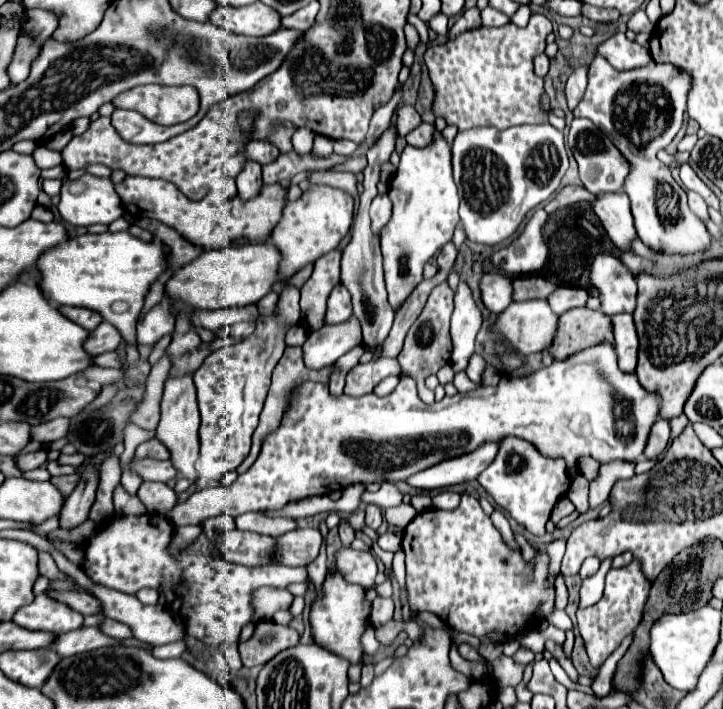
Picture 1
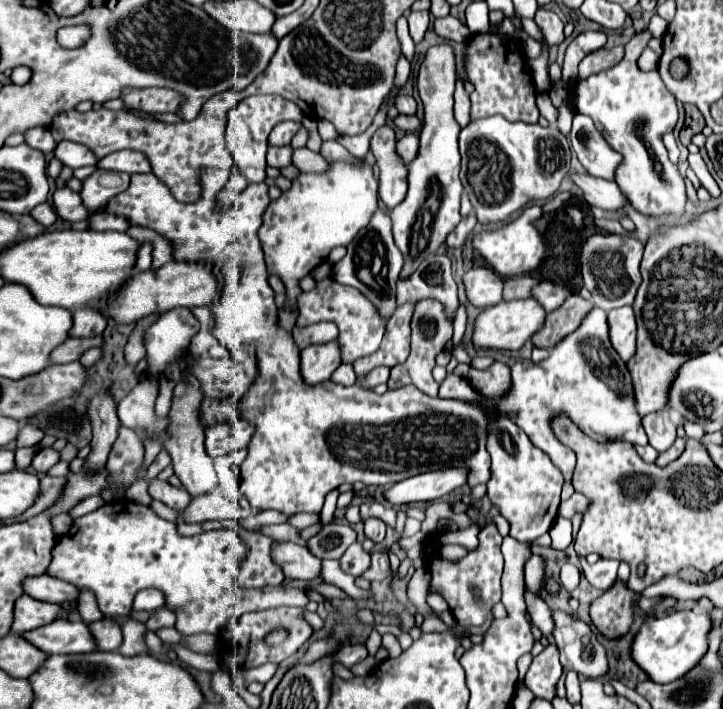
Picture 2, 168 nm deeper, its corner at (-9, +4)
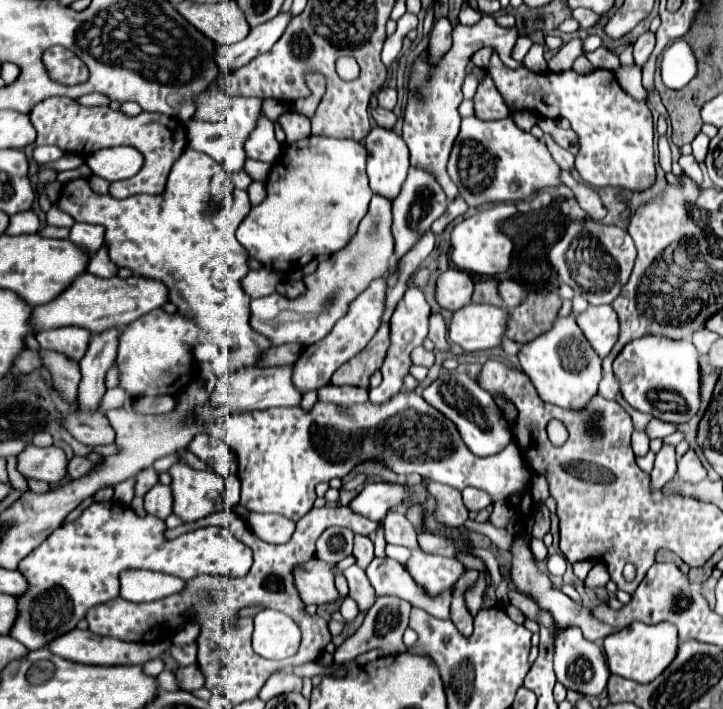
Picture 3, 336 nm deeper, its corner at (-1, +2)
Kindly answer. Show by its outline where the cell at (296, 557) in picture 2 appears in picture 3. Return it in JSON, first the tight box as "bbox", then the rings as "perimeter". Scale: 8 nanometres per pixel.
{"bbox":[295,558,339,604],"perimeter":[[[313,558],[295,568],[295,586],[305,604],[335,604],[339,592],[333,584],[331,564]]]}

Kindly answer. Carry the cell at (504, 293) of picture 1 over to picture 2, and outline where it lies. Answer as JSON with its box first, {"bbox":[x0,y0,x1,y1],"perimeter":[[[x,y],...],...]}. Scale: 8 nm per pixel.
{"bbox":[463,268,503,308],"perimeter":[[[473,268],[465,272],[463,282],[473,306],[489,308],[503,300],[503,278],[493,268]]]}

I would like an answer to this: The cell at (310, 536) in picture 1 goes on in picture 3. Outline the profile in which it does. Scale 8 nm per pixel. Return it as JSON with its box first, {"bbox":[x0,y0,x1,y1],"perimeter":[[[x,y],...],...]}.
{"bbox":[317,526,355,564],"perimeter":[[[343,526],[327,528],[317,540],[317,558],[331,564],[343,560],[353,550],[353,538],[355,532],[349,528]]]}

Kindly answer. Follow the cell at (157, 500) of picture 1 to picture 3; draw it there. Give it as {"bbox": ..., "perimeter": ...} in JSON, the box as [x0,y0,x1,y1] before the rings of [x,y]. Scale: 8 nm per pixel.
{"bbox":[145,484,173,520],"perimeter":[[[155,484],[145,494],[145,510],[147,510],[147,514],[153,514],[153,516],[165,520],[171,514],[171,506],[173,506],[173,496],[171,496],[169,486]]]}

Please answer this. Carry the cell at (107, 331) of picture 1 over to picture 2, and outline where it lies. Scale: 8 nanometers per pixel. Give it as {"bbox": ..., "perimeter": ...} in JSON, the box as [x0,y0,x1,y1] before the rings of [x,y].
{"bbox":[51,336,103,364],"perimeter":[[[93,336],[93,338],[69,338],[65,340],[59,348],[53,350],[51,360],[55,364],[69,364],[81,358],[81,354],[89,348],[99,348],[103,346],[103,336]]]}

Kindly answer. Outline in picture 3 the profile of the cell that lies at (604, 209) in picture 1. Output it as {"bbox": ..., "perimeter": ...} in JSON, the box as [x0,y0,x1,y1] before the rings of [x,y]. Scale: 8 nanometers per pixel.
{"bbox":[449,108,559,208],"perimeter":[[[510,108],[510,115],[503,120],[479,120],[475,116],[463,118],[461,122],[461,132],[453,144],[451,158],[449,158],[449,176],[453,182],[459,186],[459,194],[463,194],[465,202],[473,208],[479,204],[489,204],[489,202],[519,202],[535,194],[537,190],[545,186],[559,186],[559,166],[551,158],[547,146],[531,136],[529,132],[523,132],[515,126],[511,114],[517,112],[515,108]]]}

